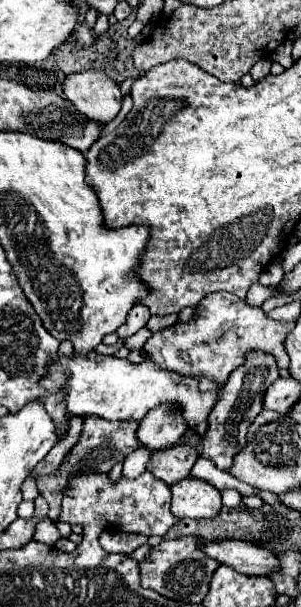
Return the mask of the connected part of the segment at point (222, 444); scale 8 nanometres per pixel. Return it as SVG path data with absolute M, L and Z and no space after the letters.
M251 350L247 354L245 364L239 366L235 372L231 372L229 380L225 382L219 404L215 404L215 408L211 410L211 424L207 436L203 438L203 452L201 452L203 458L215 462L219 470L227 470L231 466L231 458L245 444L245 436L247 436L247 428L251 426L251 420L255 420L255 416L263 408L263 396L267 388L277 378L279 378L279 368L271 354L265 354L261 350Z

